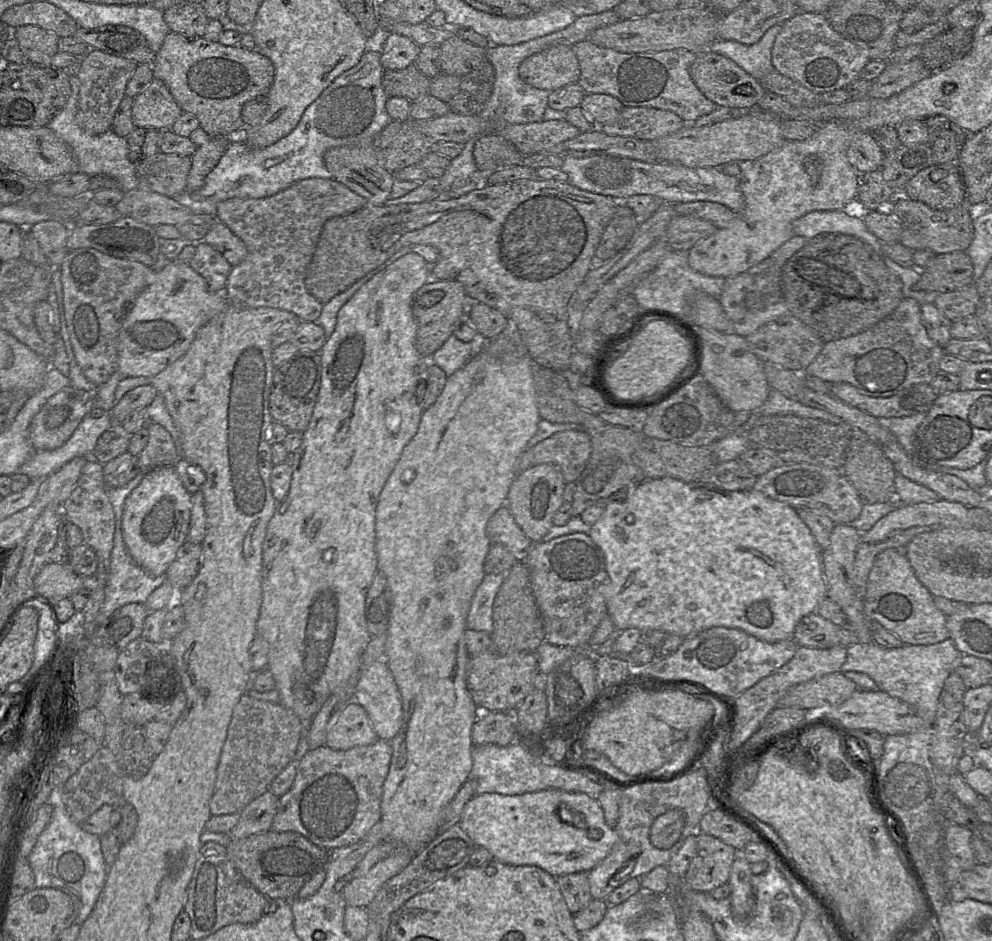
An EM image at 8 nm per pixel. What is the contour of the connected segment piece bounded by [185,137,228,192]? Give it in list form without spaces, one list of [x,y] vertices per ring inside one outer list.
[[[210,137],[204,144],[196,147],[191,156],[191,168],[187,175],[185,190],[194,192],[199,190],[206,176],[217,165],[223,155],[228,137]]]

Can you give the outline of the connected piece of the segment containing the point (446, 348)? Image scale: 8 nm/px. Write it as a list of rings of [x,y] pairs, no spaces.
[[[453,334],[430,357],[429,363],[441,368],[448,376],[463,367],[477,352],[482,351],[477,342],[463,342]]]

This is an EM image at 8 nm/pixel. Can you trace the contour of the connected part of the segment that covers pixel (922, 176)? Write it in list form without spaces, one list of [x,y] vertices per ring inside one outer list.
[[[941,163],[920,170],[908,181],[902,196],[947,210],[966,201],[966,188],[957,164]]]

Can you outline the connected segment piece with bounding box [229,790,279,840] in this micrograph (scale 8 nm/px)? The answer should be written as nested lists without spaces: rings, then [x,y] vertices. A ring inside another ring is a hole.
[[[269,790],[253,800],[240,813],[237,825],[229,832],[230,840],[245,838],[271,829],[279,797]]]

